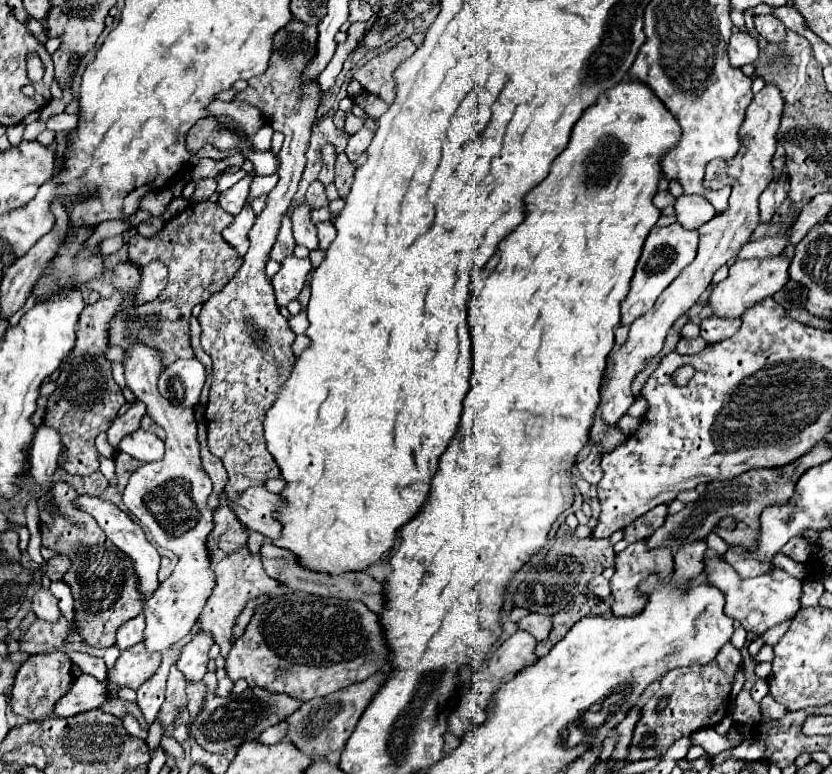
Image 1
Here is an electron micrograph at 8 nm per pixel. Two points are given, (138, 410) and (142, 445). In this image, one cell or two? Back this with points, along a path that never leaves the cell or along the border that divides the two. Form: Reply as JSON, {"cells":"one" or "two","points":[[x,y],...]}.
{"cells":"two","points":[[119,452],[119,445],[121,444],[121,441],[125,437],[141,429]]}

